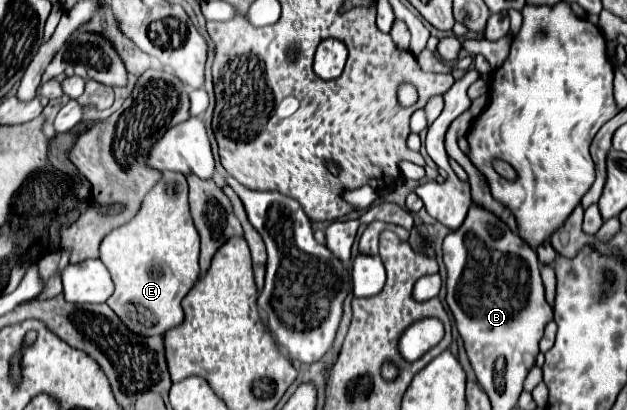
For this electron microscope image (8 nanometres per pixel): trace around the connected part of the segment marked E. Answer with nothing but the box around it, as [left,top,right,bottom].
[100,171,200,337]

